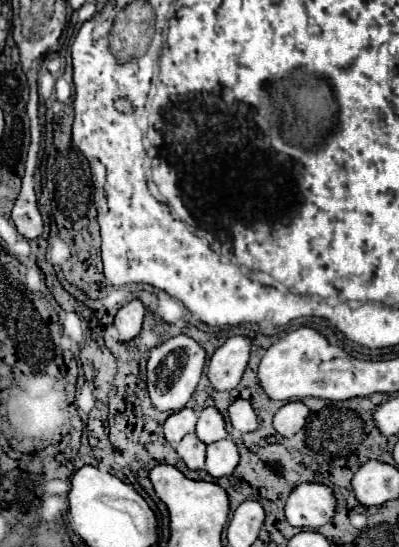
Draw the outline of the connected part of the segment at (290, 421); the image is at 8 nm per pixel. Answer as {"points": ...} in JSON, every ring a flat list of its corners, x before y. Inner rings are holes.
{"points":[[301,400,287,402,287,404,281,406,279,412,275,414,273,426,275,426,275,430,277,430,281,436,289,438,289,436,297,434,297,432,303,428,303,424,307,422,307,416,309,416,309,408,305,406,305,402,301,402]]}

